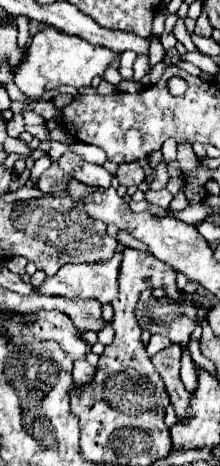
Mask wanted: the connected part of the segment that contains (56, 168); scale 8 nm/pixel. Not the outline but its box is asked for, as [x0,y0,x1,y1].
[37,152,111,192]

